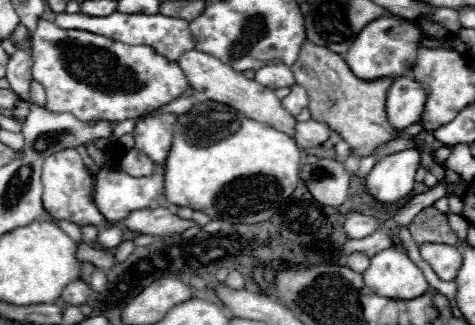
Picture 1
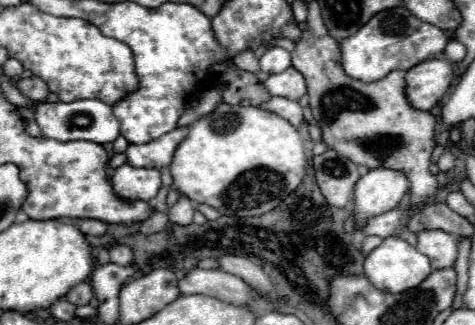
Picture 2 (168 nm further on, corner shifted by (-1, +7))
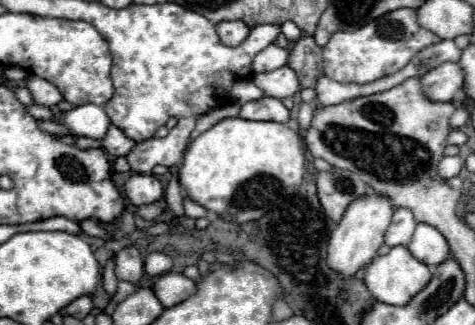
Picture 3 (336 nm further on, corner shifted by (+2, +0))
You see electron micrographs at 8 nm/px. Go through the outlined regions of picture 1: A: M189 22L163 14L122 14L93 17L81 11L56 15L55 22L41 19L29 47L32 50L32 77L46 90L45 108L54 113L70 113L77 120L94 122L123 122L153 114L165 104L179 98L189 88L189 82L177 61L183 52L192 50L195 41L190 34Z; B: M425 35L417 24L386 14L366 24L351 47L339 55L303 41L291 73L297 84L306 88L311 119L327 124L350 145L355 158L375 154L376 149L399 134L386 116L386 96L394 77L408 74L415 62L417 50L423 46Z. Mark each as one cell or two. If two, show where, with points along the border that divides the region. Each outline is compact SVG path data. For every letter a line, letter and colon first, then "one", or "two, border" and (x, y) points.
A: two, border (55, 22), (61, 28), (85, 29), (125, 43), (145, 43), (167, 58), (176, 61)
B: two, border (342, 55), (341, 57), (346, 65), (362, 79), (374, 79), (384, 76), (392, 78)

